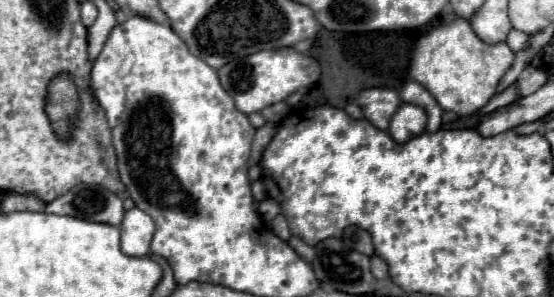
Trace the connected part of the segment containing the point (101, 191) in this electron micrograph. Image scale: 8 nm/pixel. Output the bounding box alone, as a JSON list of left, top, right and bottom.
[46,184,124,226]

